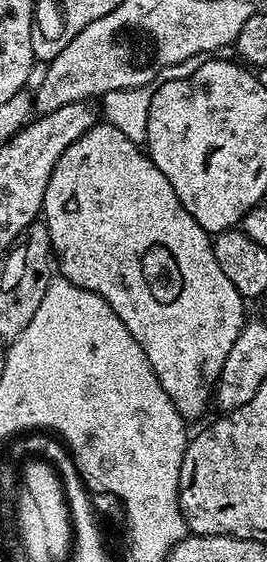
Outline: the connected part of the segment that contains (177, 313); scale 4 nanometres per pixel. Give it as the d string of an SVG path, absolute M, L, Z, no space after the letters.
M106 124L94 126L92 130L85 132L85 136L81 136L76 142L69 144L69 148L65 148L61 160L57 160L57 164L49 176L49 188L45 188L41 218L47 223L51 249L57 259L58 273L73 284L77 284L77 288L85 288L89 292L100 294L106 300L109 308L113 308L113 312L117 312L121 324L125 324L125 328L129 328L133 340L137 340L137 344L141 344L161 388L165 388L169 400L173 400L179 415L184 420L201 417L207 402L209 406L215 382L219 379L222 366L225 365L225 356L229 356L233 344L237 341L237 336L241 336L243 331L245 300L237 292L237 288L233 288L231 281L225 277L225 272L221 272L221 267L217 265L217 256L213 256L211 247L212 235L208 234L205 228L201 228L201 224L197 224L197 220L193 220L193 216L189 216L189 212L185 212L185 204L181 204L181 200L177 200L177 192L173 192L173 184L169 184L169 180L165 180L165 176L157 168L157 164L153 164L151 157L144 153L140 143L129 140L129 136L117 132L117 128Z

